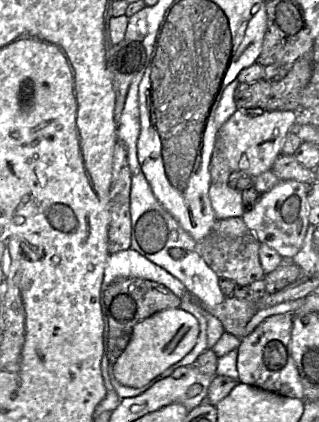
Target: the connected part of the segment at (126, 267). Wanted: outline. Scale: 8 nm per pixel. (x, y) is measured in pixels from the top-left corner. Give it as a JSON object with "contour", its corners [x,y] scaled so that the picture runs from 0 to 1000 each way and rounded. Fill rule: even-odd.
{"contour":[[[411,588],[342,607],[317,690],[329,690],[342,673],[370,656],[426,656],[486,666],[530,682],[561,706],[589,694],[561,661]]]}

